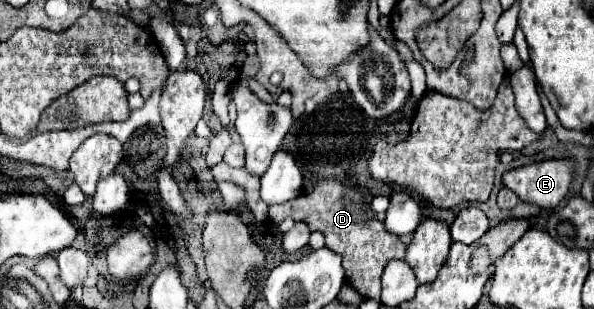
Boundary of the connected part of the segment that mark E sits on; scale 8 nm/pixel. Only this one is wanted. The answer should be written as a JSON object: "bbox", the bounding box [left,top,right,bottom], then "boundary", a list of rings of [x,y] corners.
{"bbox":[504,159,572,209],"boundary":[[[550,159],[504,173],[504,185],[512,189],[520,201],[534,203],[542,209],[558,207],[570,187],[572,161]]]}

